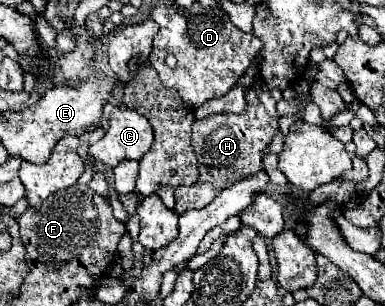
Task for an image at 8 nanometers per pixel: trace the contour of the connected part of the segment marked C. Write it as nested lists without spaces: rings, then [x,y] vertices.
[[[114,108],[110,118],[108,118],[108,128],[106,128],[106,134],[90,146],[90,156],[94,160],[100,160],[108,166],[116,166],[120,160],[140,160],[152,146],[152,140],[154,140],[154,134],[152,134],[152,126],[148,124],[148,120],[140,114],[136,114],[134,110],[128,110],[128,108]]]

